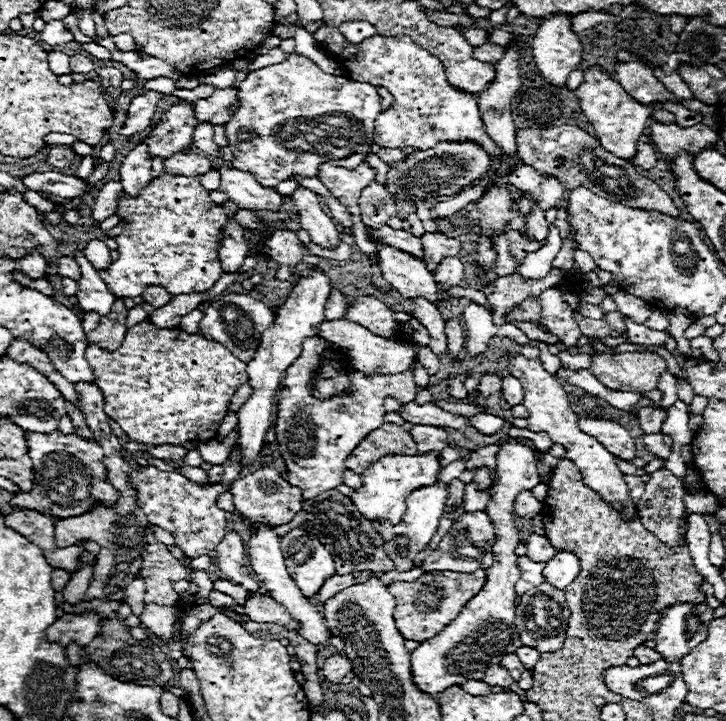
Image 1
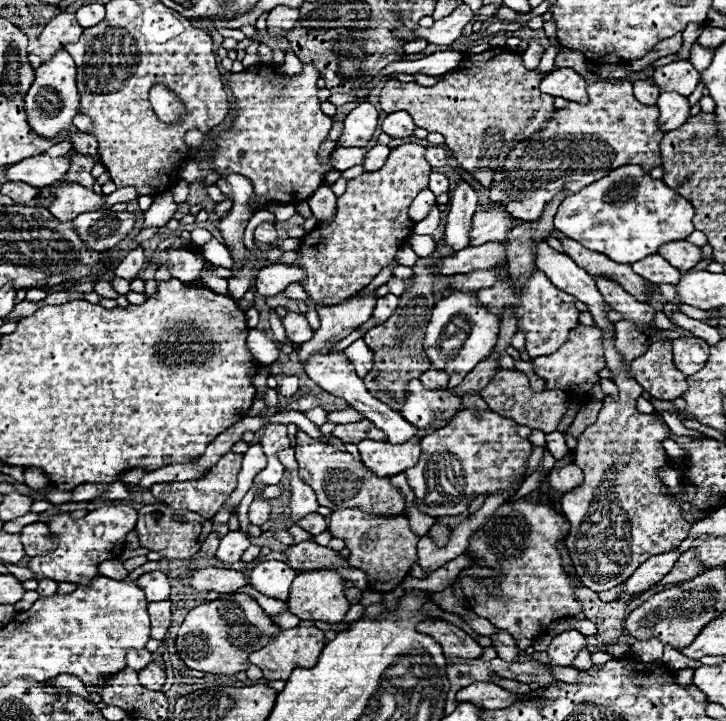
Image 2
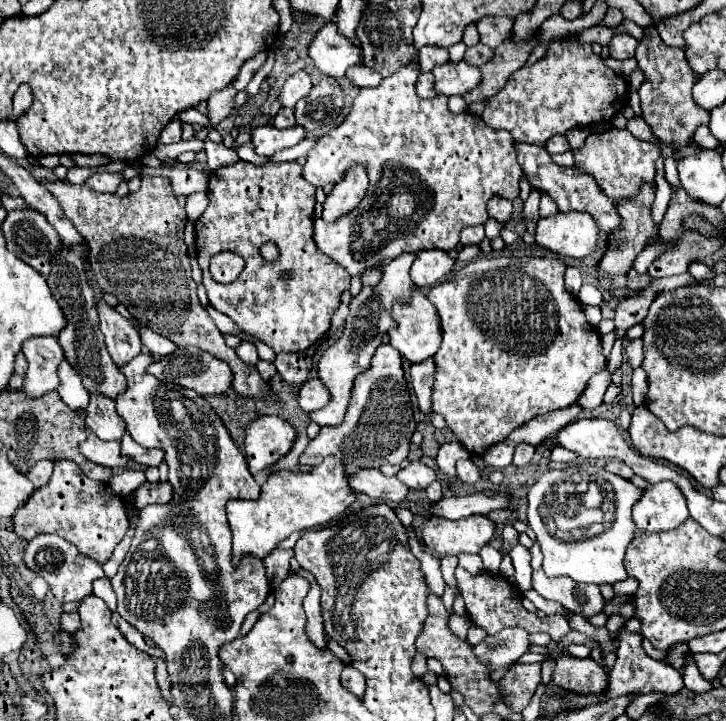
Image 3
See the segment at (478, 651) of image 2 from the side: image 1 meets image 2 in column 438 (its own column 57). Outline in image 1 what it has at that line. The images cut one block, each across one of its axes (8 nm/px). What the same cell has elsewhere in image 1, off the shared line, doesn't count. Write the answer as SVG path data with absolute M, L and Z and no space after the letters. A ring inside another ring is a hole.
M64 614L58 618L48 630L48 642L62 644L64 648L70 642L76 642L78 646L88 646L100 630L100 618L94 614Z

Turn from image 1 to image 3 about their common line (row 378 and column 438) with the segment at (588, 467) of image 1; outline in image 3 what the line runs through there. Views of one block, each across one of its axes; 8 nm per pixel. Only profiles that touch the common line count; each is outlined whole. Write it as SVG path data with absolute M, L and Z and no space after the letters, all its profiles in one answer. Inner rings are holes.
M470 516L462 520L444 520L444 518L428 518L422 530L422 544L428 552L438 558L460 552L478 554L492 538L494 522L486 516Z

